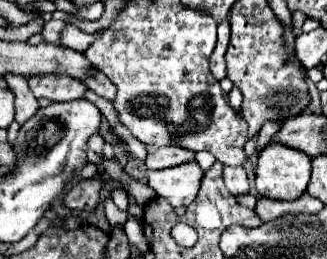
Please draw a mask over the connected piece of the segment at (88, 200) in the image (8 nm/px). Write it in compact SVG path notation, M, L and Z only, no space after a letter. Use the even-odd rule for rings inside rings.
M94 175L92 179L84 179L76 183L64 197L64 207L72 211L94 211L100 203L100 193L104 187L102 175Z

